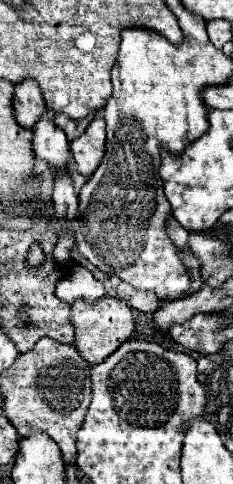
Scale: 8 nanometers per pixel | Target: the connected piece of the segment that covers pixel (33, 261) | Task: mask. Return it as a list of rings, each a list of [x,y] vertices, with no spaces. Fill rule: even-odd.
[[[31,244],[29,256],[27,256],[27,260],[25,260],[25,266],[27,266],[27,268],[39,268],[41,262],[45,262],[45,254],[43,254],[41,244]]]

